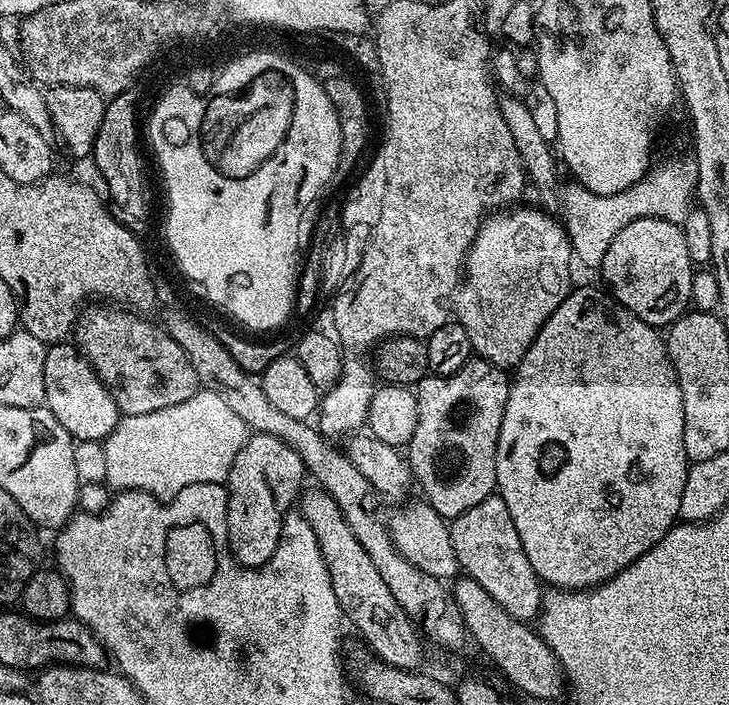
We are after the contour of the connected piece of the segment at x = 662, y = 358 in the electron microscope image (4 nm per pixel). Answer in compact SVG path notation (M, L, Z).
M573 287L562 306L558 306L558 310L554 310L554 314L546 318L542 330L538 330L538 338L534 338L530 350L526 350L526 354L516 365L508 385L508 401L502 414L502 430L498 434L498 494L506 502L506 510L510 510L510 518L514 518L518 538L522 538L522 550L526 550L526 558L530 558L530 566L534 566L536 575L545 585L552 588L579 590L604 584L611 576L626 570L626 566L630 566L638 557L646 554L646 550L657 544L677 523L682 506L682 486L686 486L689 465L690 461L684 449L682 390L672 360L668 356L665 337L651 324L642 322L642 318L617 304L607 291Z

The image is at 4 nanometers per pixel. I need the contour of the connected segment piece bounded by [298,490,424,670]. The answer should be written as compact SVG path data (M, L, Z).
M323 490L305 491L298 500L298 510L310 522L314 530L314 538L318 538L318 546L322 550L322 558L326 562L326 570L330 570L330 582L334 586L334 598L338 598L341 613L360 631L360 636L373 656L399 668L419 669L424 660L424 648L420 645L421 633L417 625L398 606L394 594L390 594L390 586L386 586L382 574L378 574L378 566L374 566L370 554L362 550L362 542L354 538L354 530L346 522L342 510L338 510L338 502L330 498Z

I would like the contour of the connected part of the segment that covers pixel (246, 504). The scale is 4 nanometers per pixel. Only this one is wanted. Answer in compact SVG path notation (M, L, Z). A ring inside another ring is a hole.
M252 432L230 466L228 489L228 543L232 557L244 568L261 568L274 554L284 529L284 520L305 487L302 458L282 438ZM301 487L301 488L300 488ZM292 504L292 505L291 505Z

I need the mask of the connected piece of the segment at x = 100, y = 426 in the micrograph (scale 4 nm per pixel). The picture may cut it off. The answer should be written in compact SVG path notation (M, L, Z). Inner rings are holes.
M61 342L51 345L44 363L44 381L46 394L44 404L66 426L73 441L98 440L103 442L114 430L122 415L120 408L114 402L112 391L98 378L92 368L92 362L72 342Z

